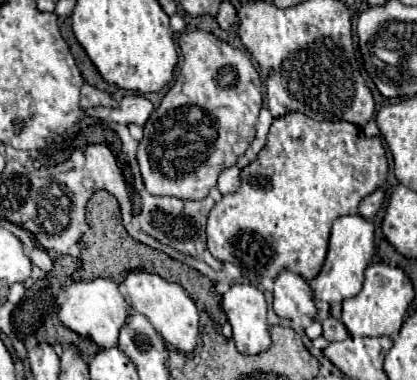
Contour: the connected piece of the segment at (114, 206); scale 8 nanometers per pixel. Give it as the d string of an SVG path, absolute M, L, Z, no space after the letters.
M97 190L91 200L87 202L87 208L85 208L85 216L87 216L87 224L89 224L89 230L81 236L81 260L83 260L83 266L71 276L73 280L93 280L93 278L111 278L111 280L121 280L121 276L129 274L129 270L141 270L141 272L155 272L159 274L161 278L169 280L169 282L175 282L175 284L181 284L185 288L185 292L193 298L193 302L209 312L209 316L219 322L219 324L225 324L227 318L221 310L221 296L215 292L215 286L207 280L207 276L203 276L201 272L195 272L191 266L183 264L183 262L175 262L171 260L167 254L159 252L159 250L153 250L145 244L139 244L135 242L123 228L123 222L121 222L121 212L119 212L119 202L115 196L111 196L109 192L105 190Z

